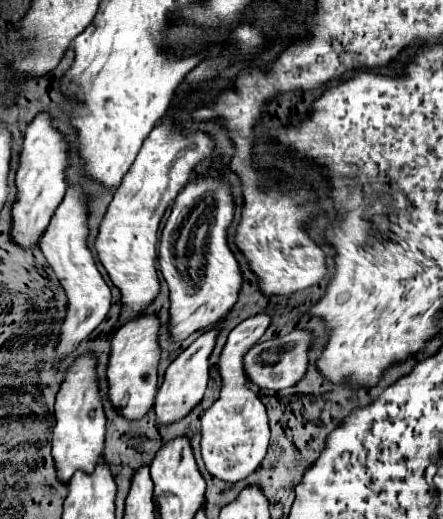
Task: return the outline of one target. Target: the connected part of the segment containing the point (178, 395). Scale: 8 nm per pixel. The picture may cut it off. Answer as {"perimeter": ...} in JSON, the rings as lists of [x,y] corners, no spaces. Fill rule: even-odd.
{"perimeter":[[[208,330],[204,332],[200,338],[196,338],[196,342],[186,348],[166,370],[164,376],[164,384],[158,388],[156,392],[156,402],[154,402],[154,412],[156,412],[156,422],[158,426],[168,426],[172,422],[178,422],[182,418],[186,418],[202,400],[204,390],[206,390],[206,382],[208,382],[208,358],[214,350],[216,344],[216,330]]]}

